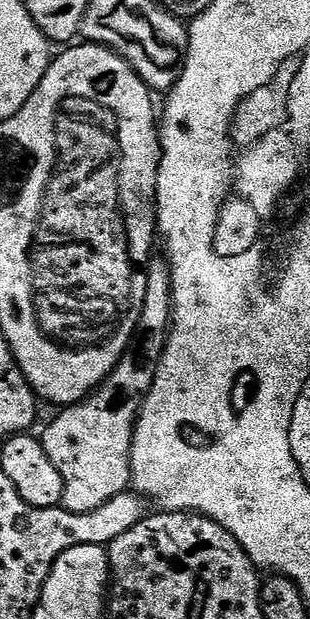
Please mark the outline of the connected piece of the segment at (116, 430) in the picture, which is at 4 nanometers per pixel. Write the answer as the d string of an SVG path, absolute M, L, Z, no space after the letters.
M155 255L147 263L145 303L129 347L110 375L88 397L76 405L60 408L56 412L59 414L41 432L45 455L49 455L61 475L62 508L69 512L97 511L97 507L109 503L109 499L128 492L135 424L155 382L172 320L171 265L166 256Z

